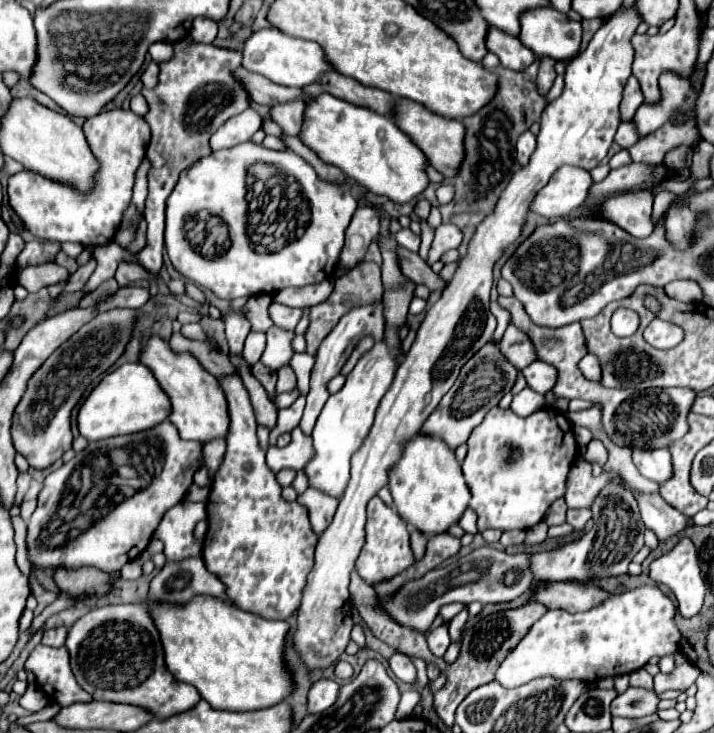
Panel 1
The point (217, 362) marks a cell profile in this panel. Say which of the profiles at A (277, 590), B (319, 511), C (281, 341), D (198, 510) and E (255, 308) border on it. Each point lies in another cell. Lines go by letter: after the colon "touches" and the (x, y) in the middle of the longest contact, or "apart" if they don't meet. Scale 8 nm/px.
A: touches (228, 375)
B: apart
C: apart
D: apart
E: apart

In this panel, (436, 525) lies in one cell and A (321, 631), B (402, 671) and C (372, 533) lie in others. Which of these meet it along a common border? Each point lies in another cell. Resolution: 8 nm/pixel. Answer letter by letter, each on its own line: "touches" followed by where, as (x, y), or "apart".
A: touches (401, 457)
B: apart
C: touches (400, 518)

